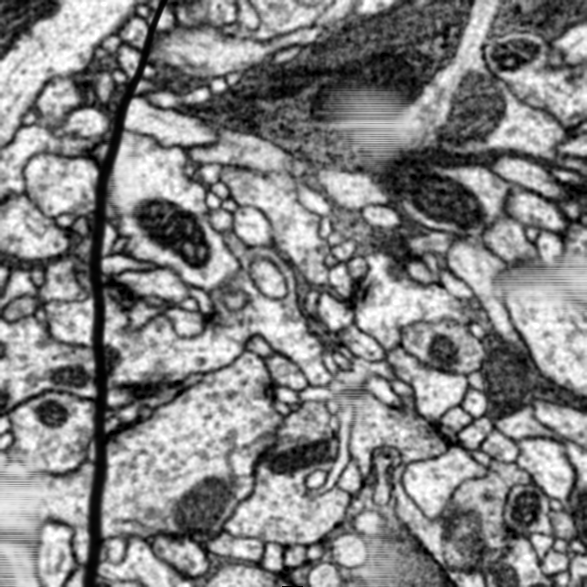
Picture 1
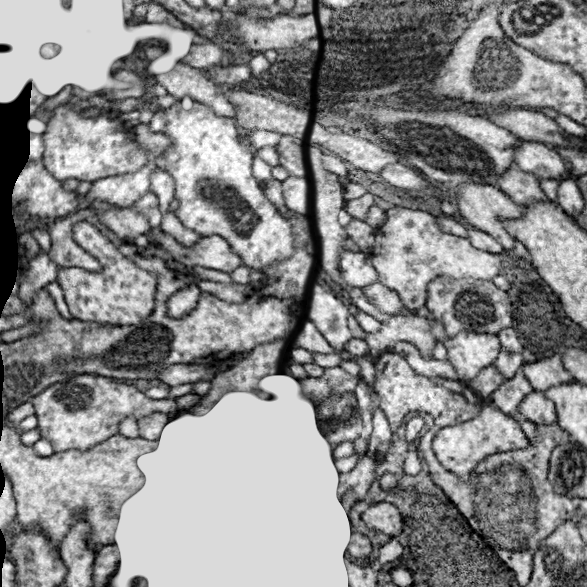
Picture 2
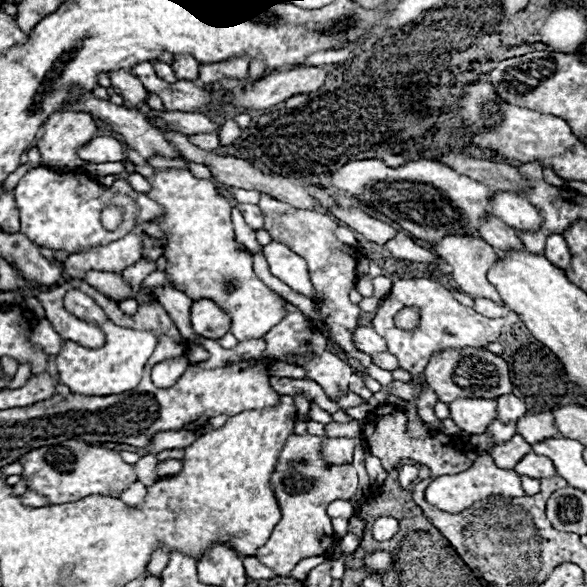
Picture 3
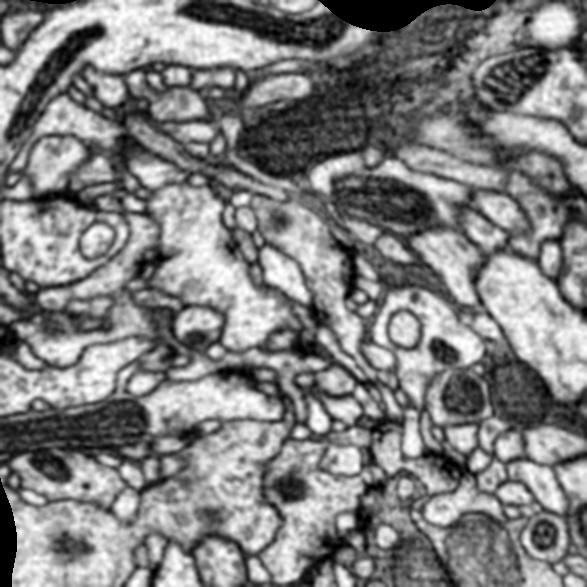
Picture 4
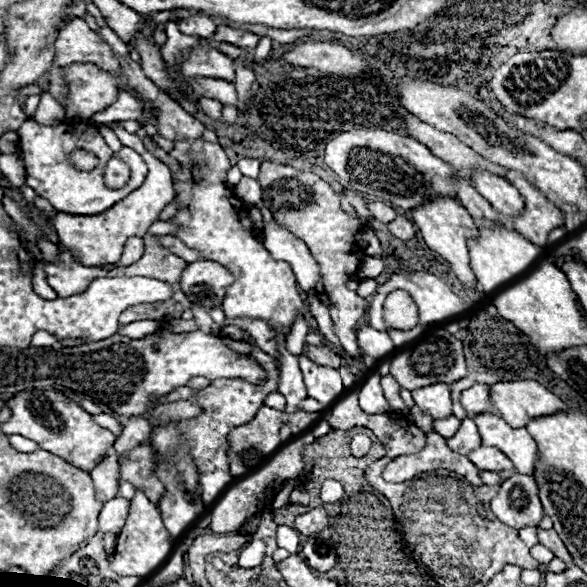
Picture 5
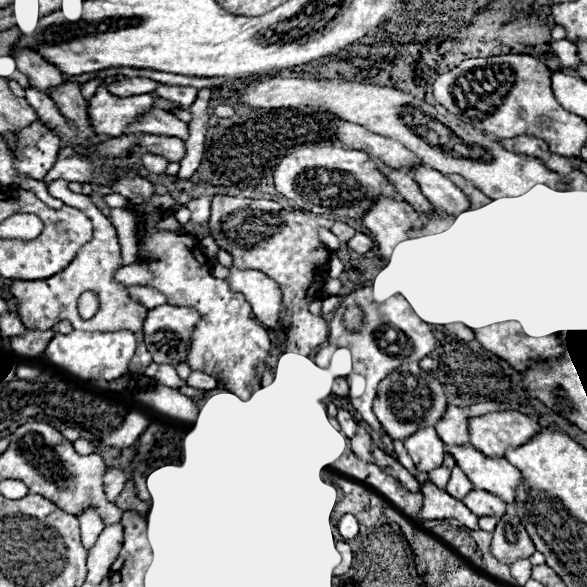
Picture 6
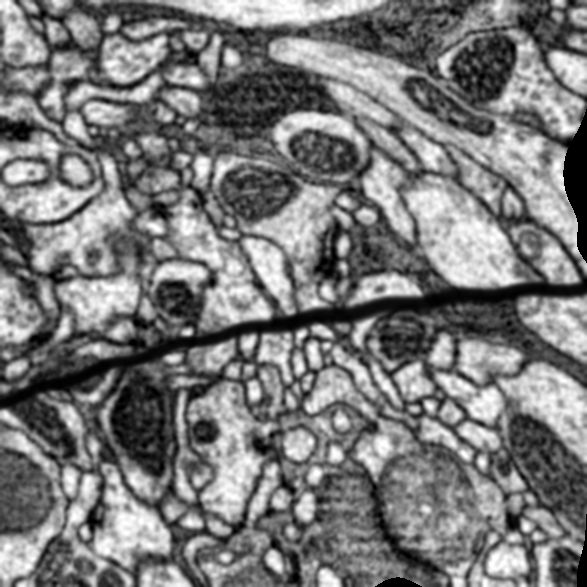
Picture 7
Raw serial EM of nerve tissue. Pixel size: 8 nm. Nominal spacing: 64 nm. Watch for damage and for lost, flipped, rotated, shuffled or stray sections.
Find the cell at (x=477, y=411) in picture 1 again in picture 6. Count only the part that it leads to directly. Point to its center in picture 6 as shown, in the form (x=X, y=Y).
(x=439, y=477)

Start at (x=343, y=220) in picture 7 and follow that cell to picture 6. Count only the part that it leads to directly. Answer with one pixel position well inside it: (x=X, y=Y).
(x=330, y=240)

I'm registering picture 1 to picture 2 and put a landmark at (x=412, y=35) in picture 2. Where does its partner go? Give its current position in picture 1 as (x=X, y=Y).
(x=394, y=61)

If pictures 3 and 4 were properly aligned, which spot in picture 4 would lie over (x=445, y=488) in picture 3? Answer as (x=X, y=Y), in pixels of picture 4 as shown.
(x=437, y=506)

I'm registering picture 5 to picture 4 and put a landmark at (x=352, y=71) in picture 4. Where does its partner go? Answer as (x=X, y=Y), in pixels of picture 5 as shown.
(x=390, y=47)

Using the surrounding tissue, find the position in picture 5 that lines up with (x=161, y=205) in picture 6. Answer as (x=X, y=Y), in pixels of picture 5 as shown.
(x=215, y=160)

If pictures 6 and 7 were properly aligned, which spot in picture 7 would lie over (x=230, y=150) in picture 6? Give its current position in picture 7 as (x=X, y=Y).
(x=236, y=103)

